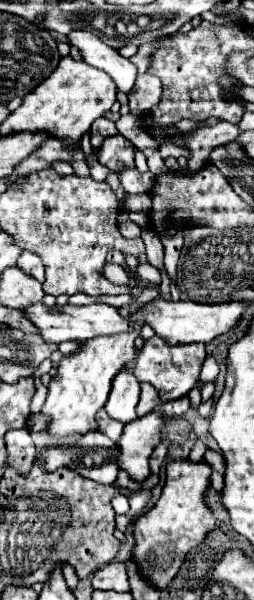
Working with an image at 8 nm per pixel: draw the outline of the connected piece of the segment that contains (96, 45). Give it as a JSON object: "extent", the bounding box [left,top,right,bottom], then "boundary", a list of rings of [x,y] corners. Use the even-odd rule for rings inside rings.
{"extent":[68,30,136,90],"boundary":[[[72,30],[68,34],[68,42],[70,46],[78,48],[84,62],[104,70],[116,82],[118,90],[132,90],[132,84],[136,80],[136,66],[130,60],[122,58],[114,48],[106,46],[94,32]]]}

